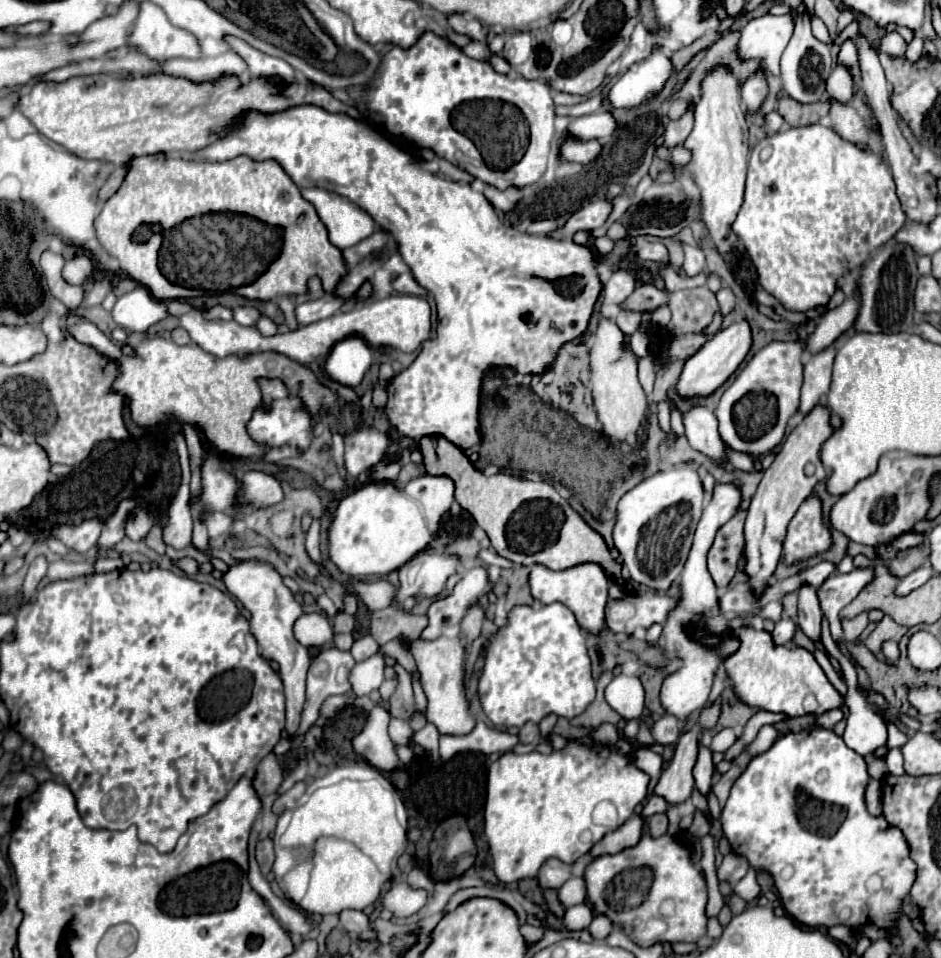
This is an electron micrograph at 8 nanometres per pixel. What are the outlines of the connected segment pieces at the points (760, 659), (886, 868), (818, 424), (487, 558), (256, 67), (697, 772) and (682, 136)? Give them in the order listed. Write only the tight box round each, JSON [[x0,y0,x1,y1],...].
[[725,625,845,717],[723,727,917,941],[745,405,833,599],[479,549,513,568],[225,35,295,83],[693,745,715,795],[665,105,693,149]]

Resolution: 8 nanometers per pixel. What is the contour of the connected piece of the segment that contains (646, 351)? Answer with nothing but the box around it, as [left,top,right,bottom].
[630,330,651,357]

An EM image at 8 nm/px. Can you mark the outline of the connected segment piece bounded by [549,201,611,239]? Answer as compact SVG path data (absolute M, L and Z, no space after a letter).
M593 201L593 203L585 205L583 209L575 211L567 219L567 223L563 227L559 227L557 231L553 231L549 237L555 237L555 239L559 239L559 237L571 239L573 233L577 233L581 229L595 231L595 229L599 229L607 221L609 213L611 213L611 203L609 201Z

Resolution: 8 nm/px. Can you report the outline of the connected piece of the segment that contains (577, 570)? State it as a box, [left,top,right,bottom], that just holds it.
[529,563,609,637]

